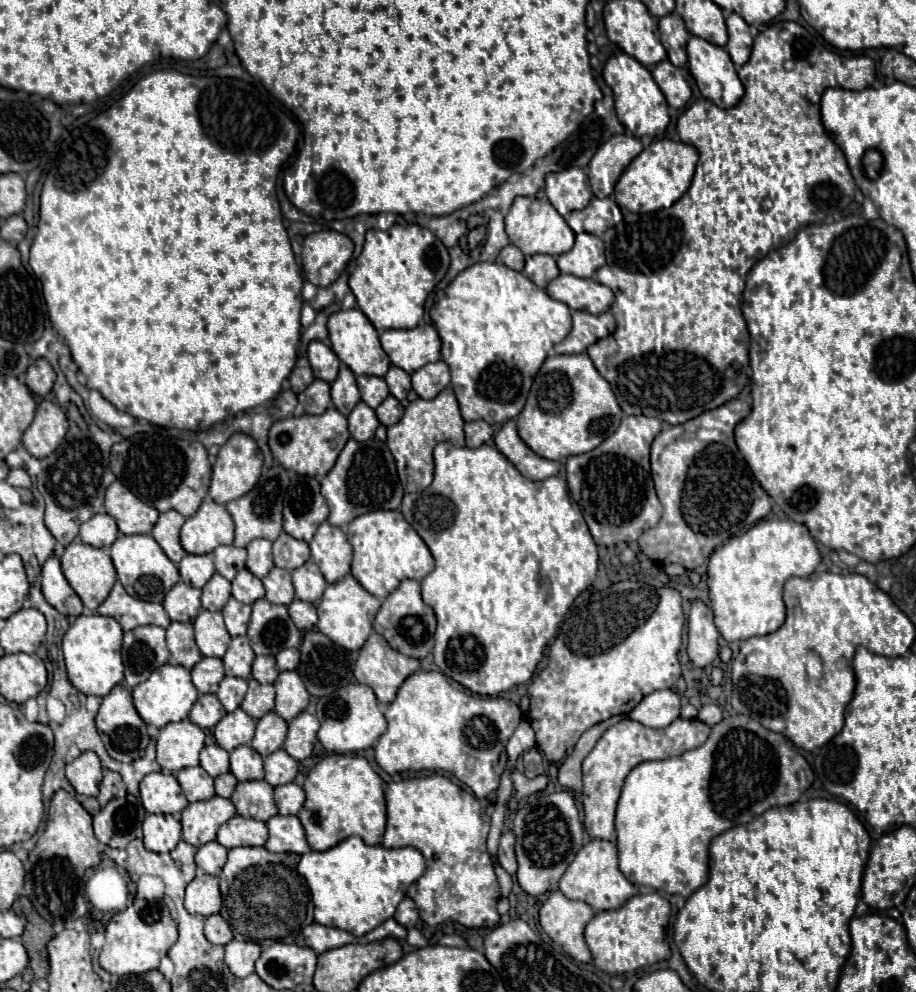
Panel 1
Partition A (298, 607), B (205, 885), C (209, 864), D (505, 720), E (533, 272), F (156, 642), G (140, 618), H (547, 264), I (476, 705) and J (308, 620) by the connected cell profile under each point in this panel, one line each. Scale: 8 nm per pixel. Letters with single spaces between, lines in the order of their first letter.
A J
B
C
D I
E H
F
G

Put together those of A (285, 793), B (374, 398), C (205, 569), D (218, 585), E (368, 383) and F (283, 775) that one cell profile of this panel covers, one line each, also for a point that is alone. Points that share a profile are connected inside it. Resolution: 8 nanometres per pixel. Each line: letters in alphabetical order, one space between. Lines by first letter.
A
B E
C
D
F

